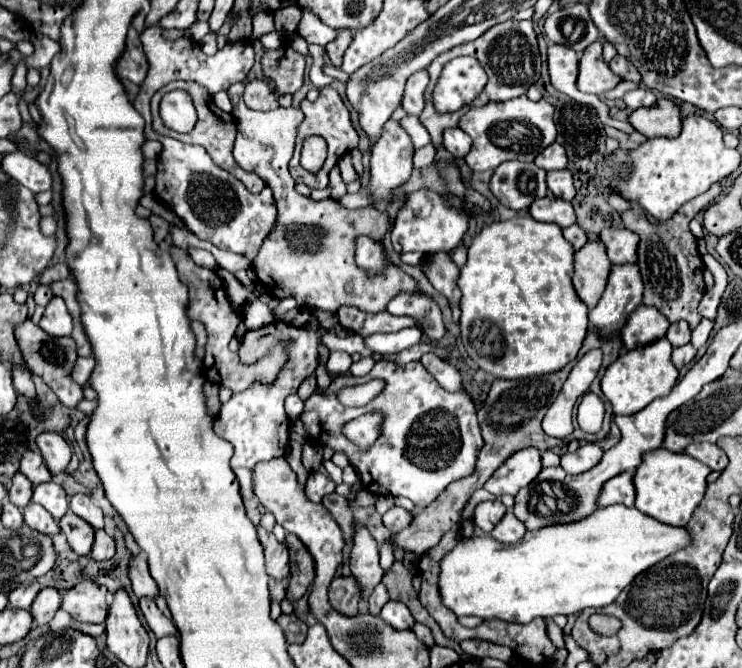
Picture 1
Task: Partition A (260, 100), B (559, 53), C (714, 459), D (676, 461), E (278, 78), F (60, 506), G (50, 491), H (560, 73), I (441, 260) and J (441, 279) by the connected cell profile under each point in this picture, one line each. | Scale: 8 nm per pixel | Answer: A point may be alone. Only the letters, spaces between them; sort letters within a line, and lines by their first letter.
A
B H
C
D
E
F G
I J

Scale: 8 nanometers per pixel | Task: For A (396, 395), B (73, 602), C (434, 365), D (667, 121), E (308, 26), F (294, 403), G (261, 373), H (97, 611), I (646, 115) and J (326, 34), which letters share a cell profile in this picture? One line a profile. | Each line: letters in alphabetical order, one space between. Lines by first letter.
A
B H
C
D I
E J
F
G

